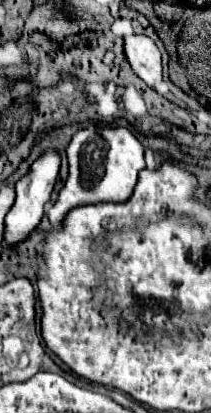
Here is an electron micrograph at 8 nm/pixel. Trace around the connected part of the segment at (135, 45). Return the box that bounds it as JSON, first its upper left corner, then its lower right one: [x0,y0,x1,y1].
[124,36,162,86]

